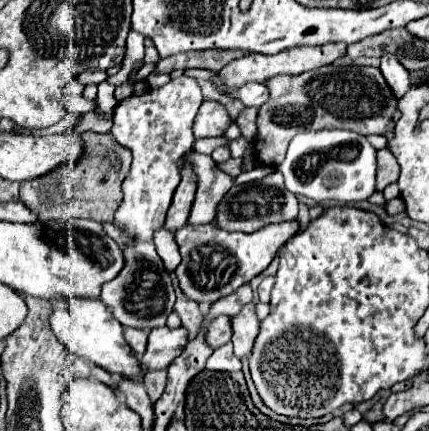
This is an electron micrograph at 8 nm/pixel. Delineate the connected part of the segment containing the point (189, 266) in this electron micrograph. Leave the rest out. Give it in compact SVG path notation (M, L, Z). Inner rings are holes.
M286 221L280 225L268 225L258 229L256 233L230 233L216 225L184 225L176 231L176 243L180 247L182 263L176 269L176 277L180 289L186 297L196 303L214 303L230 293L234 293L240 285L252 281L260 275L278 249L300 231L300 223Z

